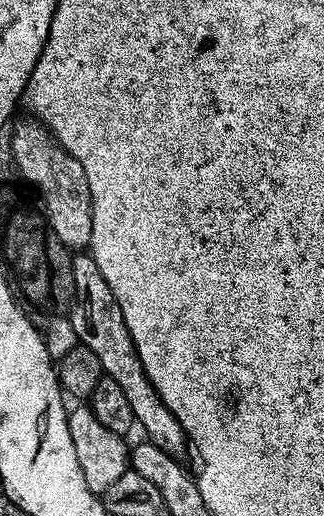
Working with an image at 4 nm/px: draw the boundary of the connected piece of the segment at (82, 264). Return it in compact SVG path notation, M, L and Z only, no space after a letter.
M80 252L73 257L72 271L74 272L74 301L70 317L74 324L77 343L90 348L90 351L98 356L98 362L107 377L118 380L122 392L126 392L126 400L130 400L130 408L136 417L135 425L141 426L148 433L145 434L147 441L170 455L180 456L184 446L186 450L182 424L178 424L174 412L170 412L170 408L162 404L154 384L150 384L148 374L142 368L142 360L134 348L134 340L126 328L122 308L118 308L118 300L114 300L114 292L110 292L110 284L106 284L106 276L102 276L98 264L88 252Z

